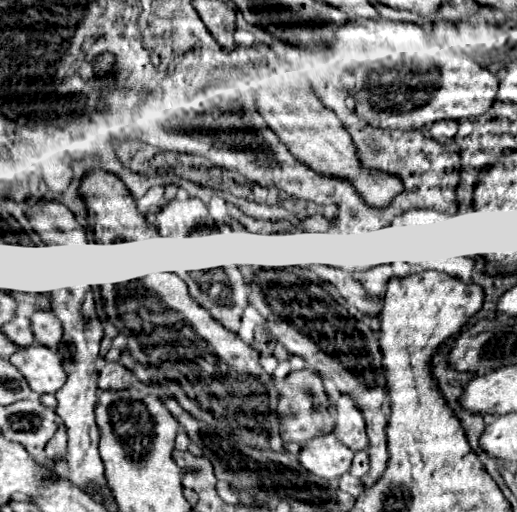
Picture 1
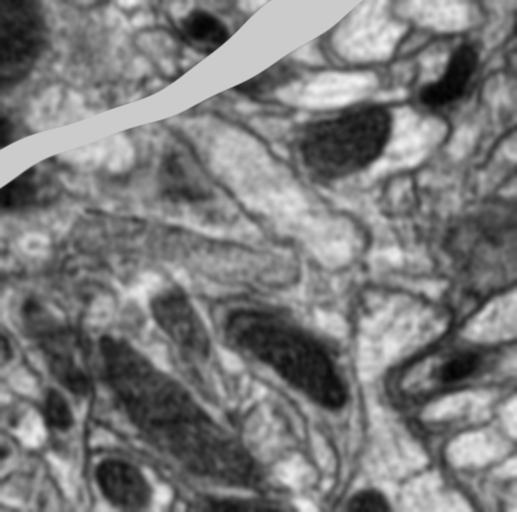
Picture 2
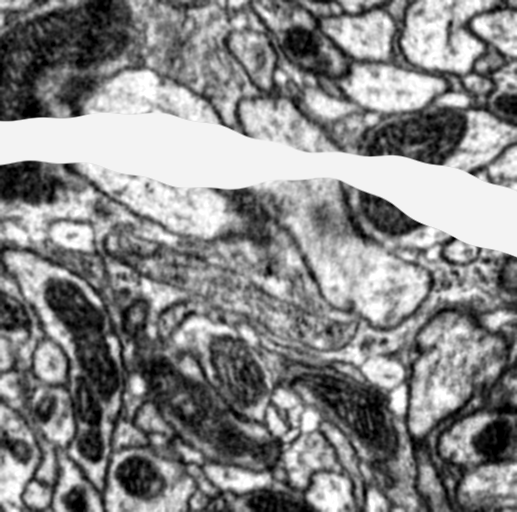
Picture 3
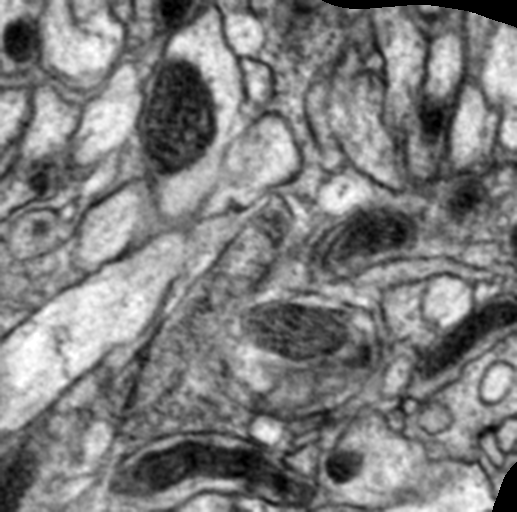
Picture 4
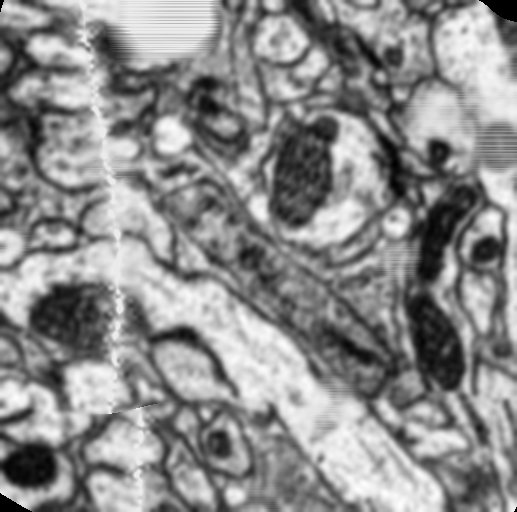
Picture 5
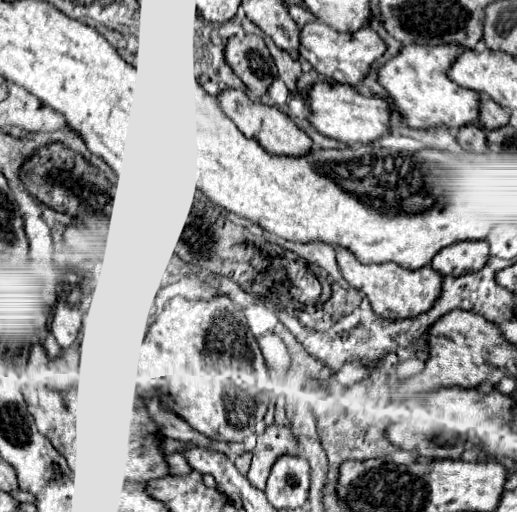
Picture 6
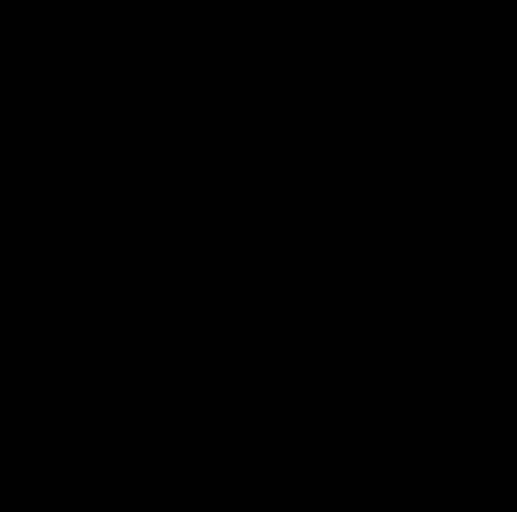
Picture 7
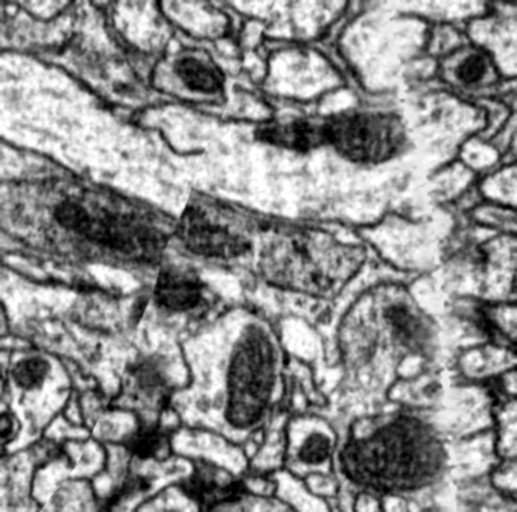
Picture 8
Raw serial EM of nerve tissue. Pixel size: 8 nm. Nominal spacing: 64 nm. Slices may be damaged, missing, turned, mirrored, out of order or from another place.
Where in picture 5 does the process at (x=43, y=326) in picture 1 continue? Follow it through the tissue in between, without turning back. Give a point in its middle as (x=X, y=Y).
(x=478, y=295)

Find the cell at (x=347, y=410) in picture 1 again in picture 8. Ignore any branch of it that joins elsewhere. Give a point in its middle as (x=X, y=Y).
(x=395, y=507)

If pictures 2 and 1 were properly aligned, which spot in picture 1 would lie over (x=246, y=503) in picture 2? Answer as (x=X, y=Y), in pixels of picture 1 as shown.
(x=250, y=448)

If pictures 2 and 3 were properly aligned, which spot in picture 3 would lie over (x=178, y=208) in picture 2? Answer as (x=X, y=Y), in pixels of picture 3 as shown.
(x=242, y=252)

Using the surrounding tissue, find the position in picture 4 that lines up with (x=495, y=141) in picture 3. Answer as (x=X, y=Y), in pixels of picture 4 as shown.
(x=212, y=36)

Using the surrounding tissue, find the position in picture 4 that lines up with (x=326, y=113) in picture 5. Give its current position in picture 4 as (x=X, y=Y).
(x=373, y=354)

